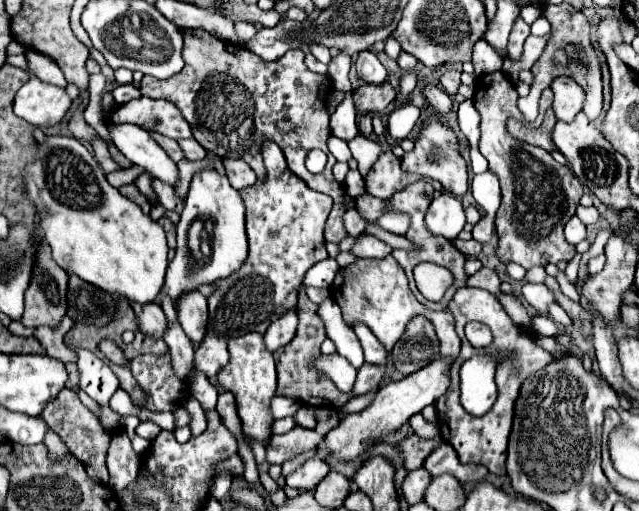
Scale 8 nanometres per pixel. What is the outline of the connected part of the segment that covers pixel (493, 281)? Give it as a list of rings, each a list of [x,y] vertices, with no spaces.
[[[482,268],[478,270],[474,276],[470,276],[466,280],[466,286],[474,286],[474,288],[482,288],[482,290],[488,290],[490,294],[498,296],[500,294],[500,278],[494,270],[490,268]]]

